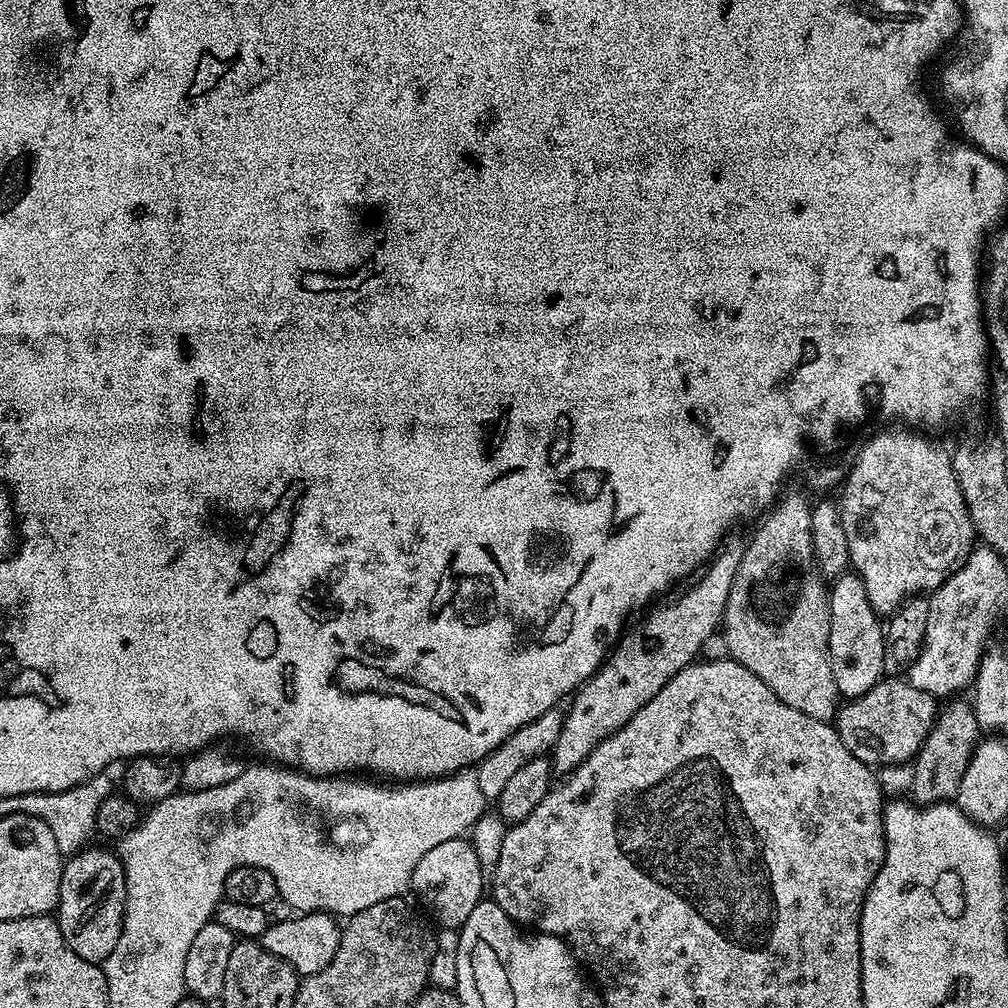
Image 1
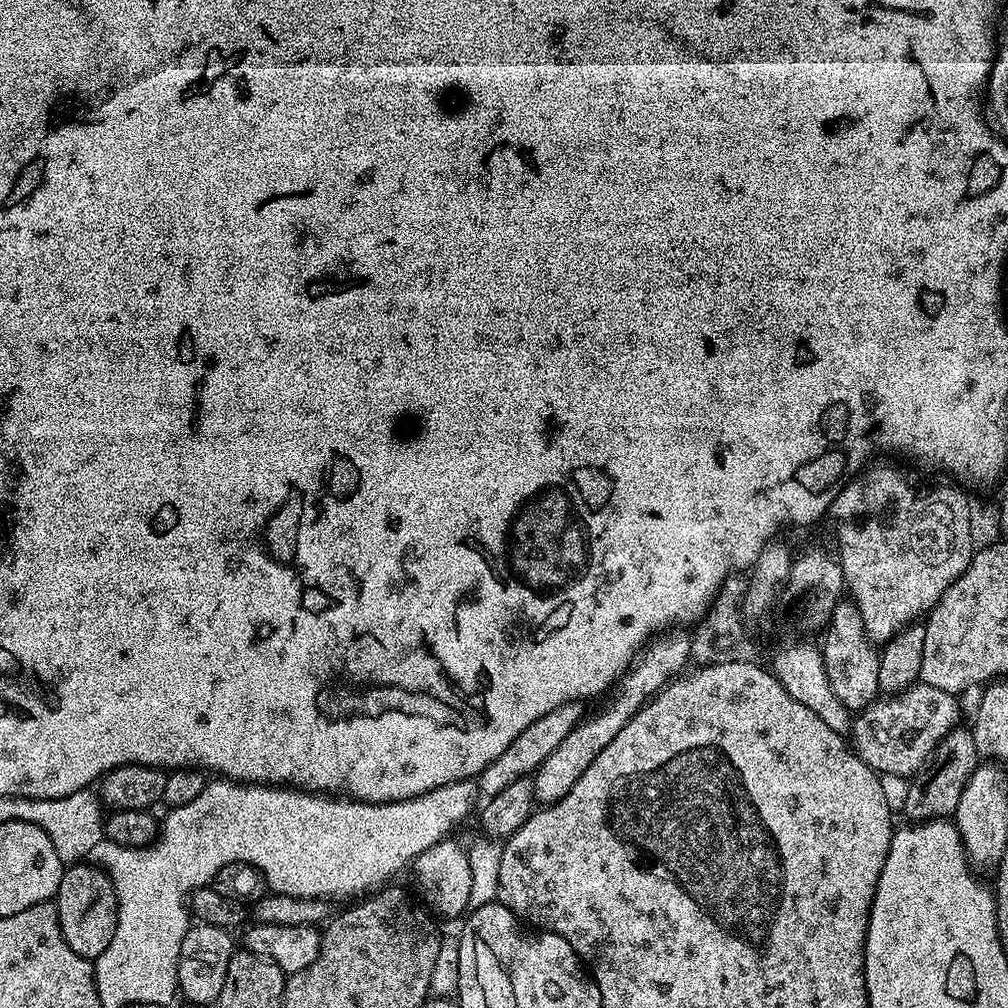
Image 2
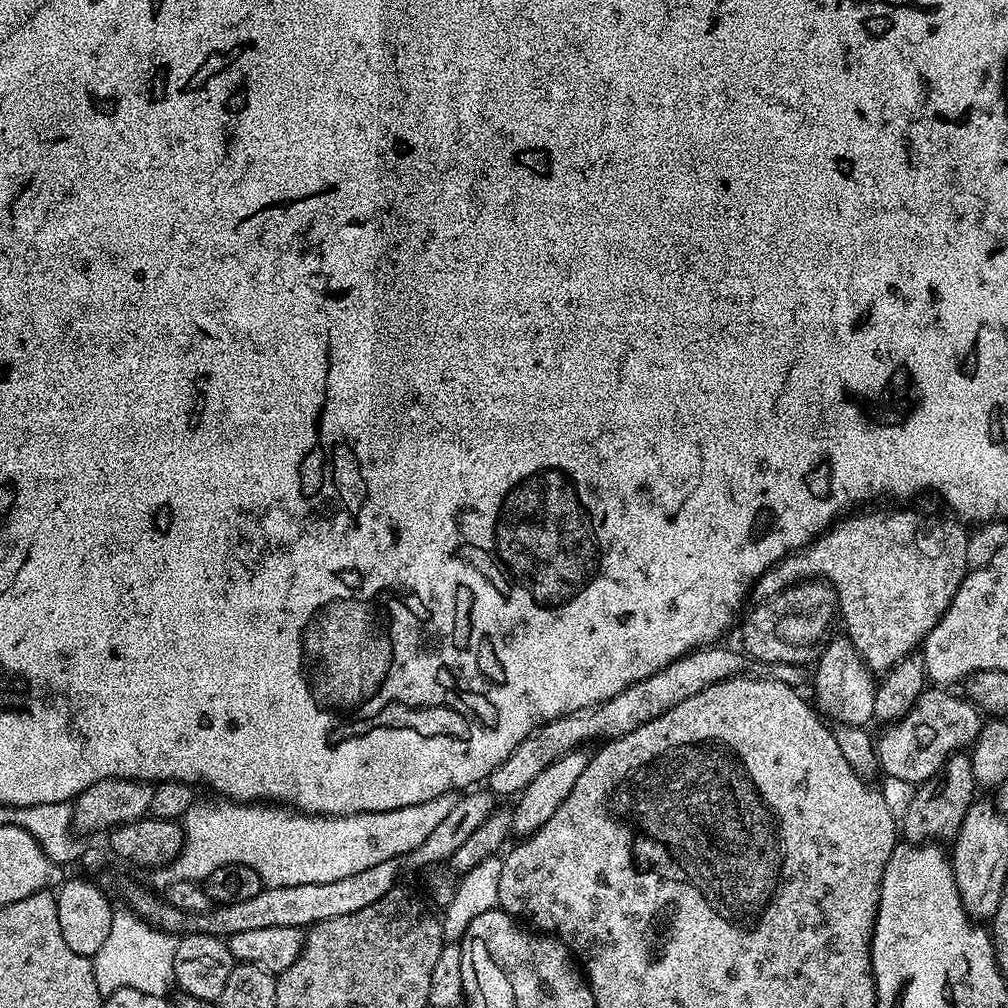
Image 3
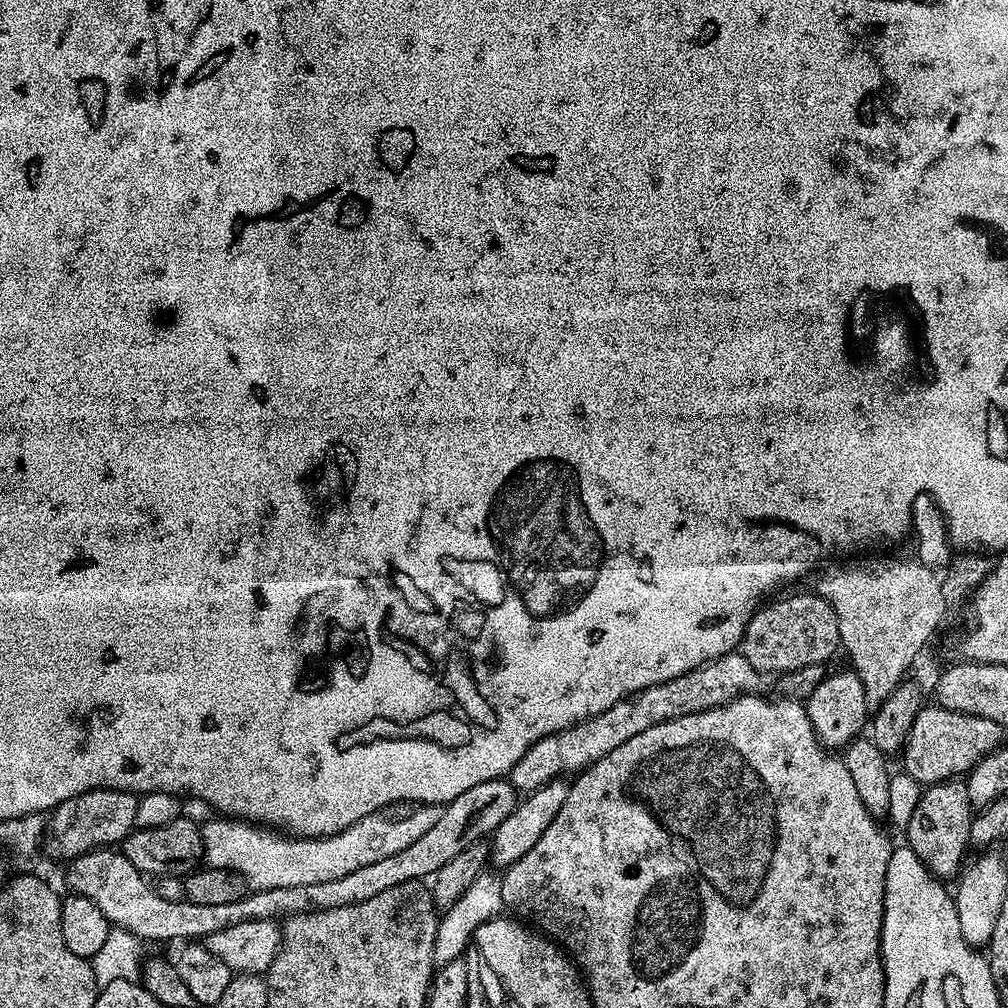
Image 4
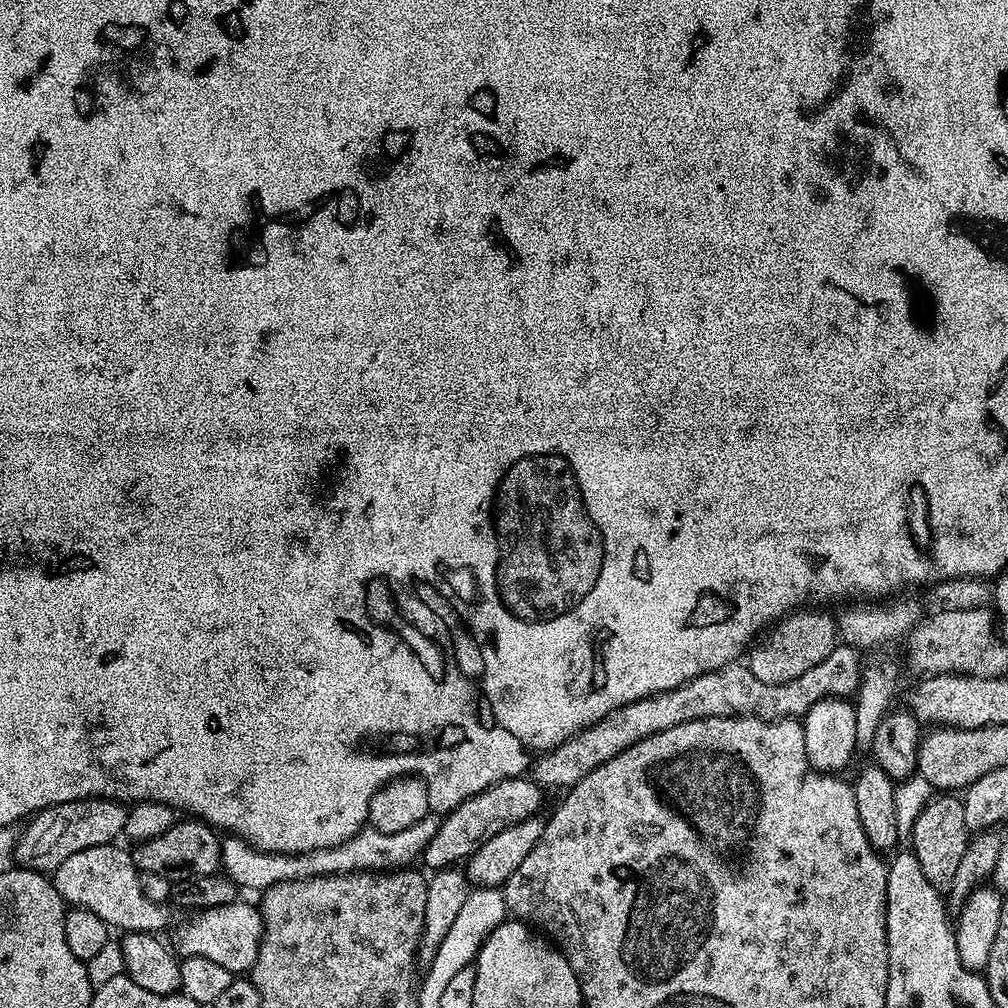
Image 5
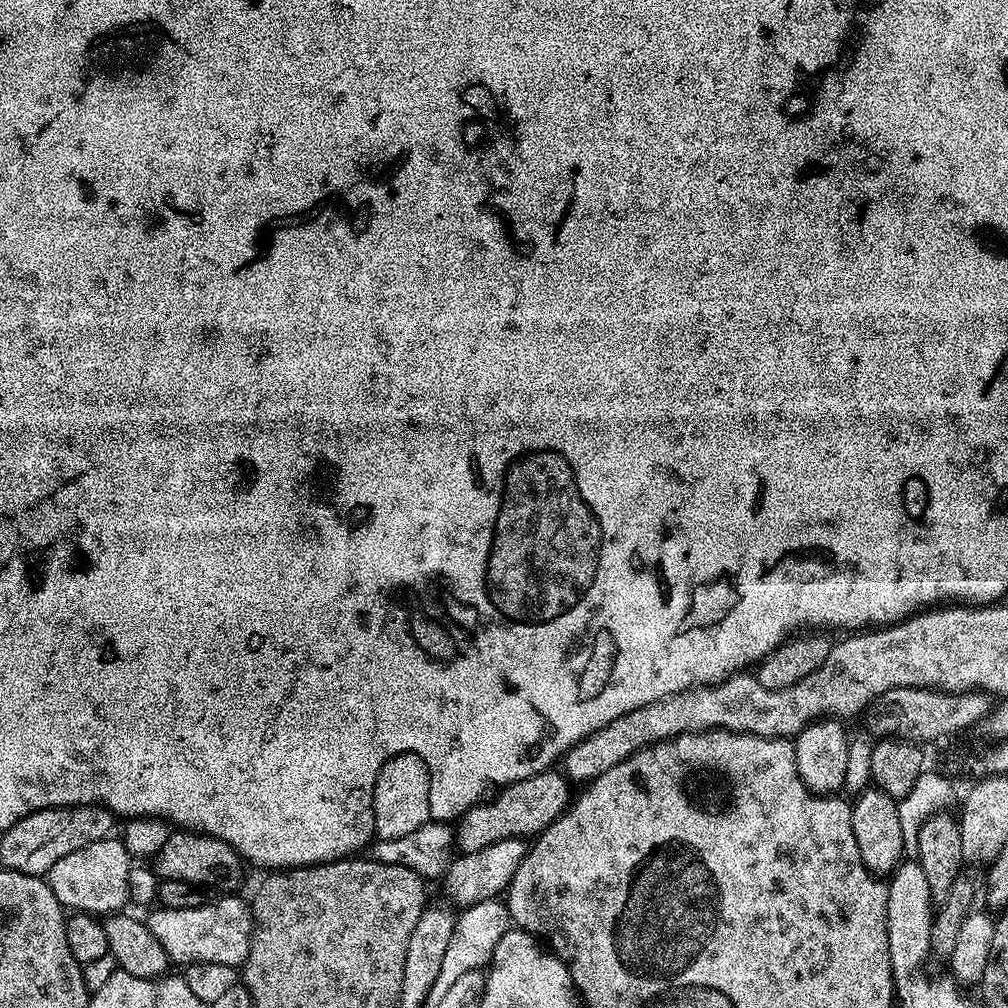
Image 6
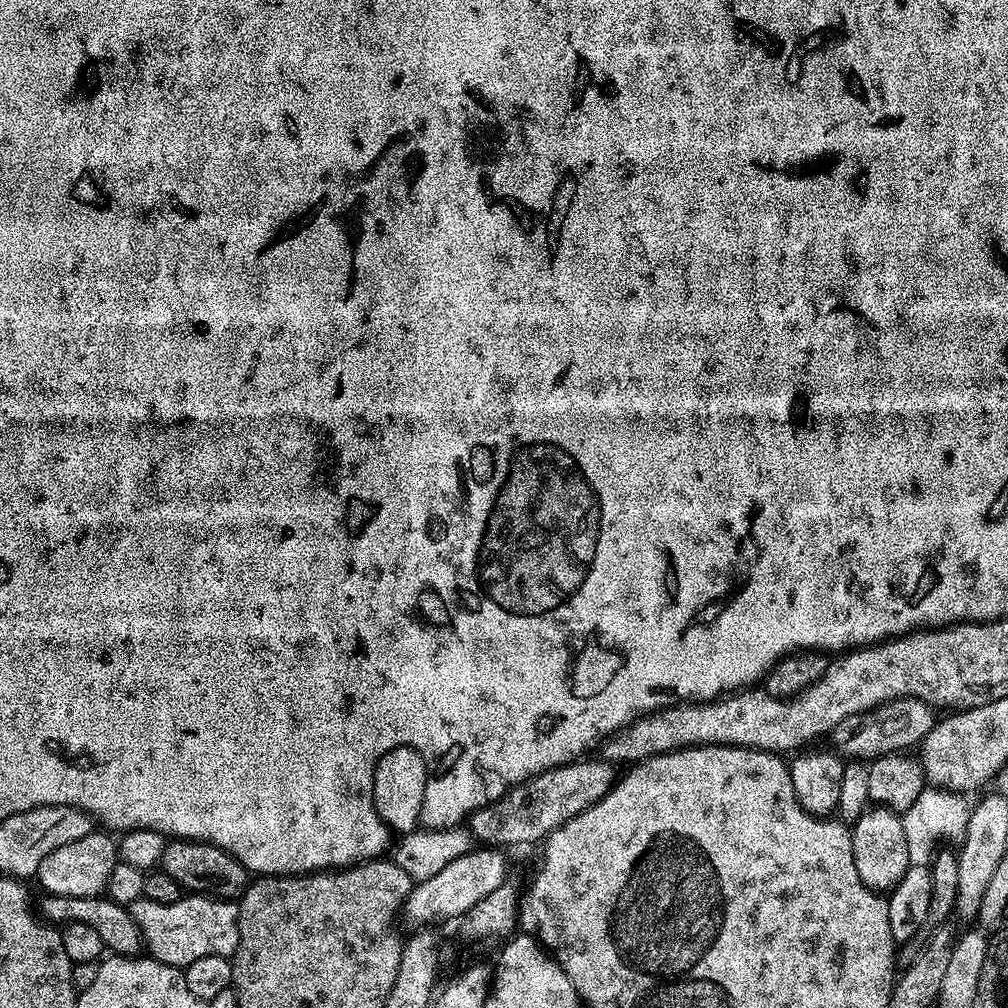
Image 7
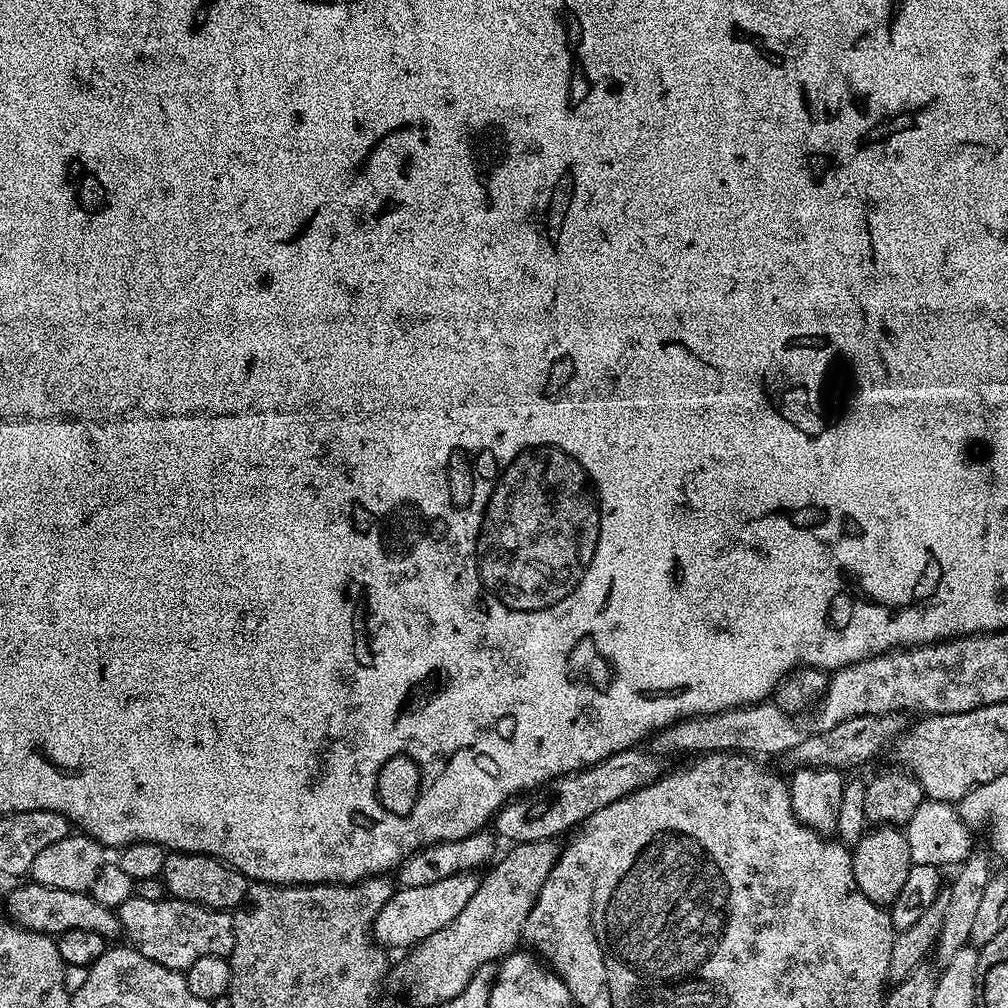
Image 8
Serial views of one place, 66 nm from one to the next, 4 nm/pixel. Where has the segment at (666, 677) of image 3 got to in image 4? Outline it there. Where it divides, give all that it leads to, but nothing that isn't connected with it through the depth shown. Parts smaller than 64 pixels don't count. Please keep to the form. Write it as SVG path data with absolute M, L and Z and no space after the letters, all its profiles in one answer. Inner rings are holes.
M739 650L728 652L678 678L643 688L641 692L627 696L622 702L610 706L610 710L592 716L589 720L583 720L581 724L576 724L573 728L555 732L534 742L534 746L530 746L530 750L526 750L522 758L518 758L518 762L506 779L517 793L533 792L546 782L561 779L568 774L564 772L572 772L571 774L583 772L598 758L610 754L610 750L618 750L622 742L630 742L630 738L642 734L642 730L650 730L650 726L686 714L720 708L739 696L759 693L760 680L762 680L761 673L755 672L750 662L746 662L743 652Z

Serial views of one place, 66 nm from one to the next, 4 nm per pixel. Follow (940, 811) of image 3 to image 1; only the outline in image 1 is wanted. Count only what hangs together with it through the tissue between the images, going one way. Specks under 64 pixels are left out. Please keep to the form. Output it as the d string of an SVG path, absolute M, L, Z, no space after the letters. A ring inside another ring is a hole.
M960 698L949 699L945 703L949 704L937 711L930 734L926 734L912 764L913 786L910 796L921 806L955 801L958 786L962 786L962 774L966 774L966 766L970 766L970 758L982 736L971 703L967 699L956 699Z

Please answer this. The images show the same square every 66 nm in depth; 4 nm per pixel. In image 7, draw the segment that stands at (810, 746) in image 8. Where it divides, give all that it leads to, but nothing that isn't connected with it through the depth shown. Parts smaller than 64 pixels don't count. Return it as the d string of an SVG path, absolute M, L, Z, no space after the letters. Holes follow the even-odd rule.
M889 700L886 704L879 704L869 712L848 716L830 733L831 747L841 757L852 762L871 762L877 756L886 756L889 752L899 752L917 745L930 734L930 730L936 724L937 713L931 704L921 700Z

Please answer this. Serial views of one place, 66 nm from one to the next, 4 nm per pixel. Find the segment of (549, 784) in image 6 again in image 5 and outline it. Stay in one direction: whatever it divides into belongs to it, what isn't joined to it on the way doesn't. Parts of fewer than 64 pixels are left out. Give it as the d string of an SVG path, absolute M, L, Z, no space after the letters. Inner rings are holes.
M531 778L503 780L462 802L453 812L447 813L441 819L434 838L425 846L422 853L423 867L428 870L439 870L453 867L457 862L467 861L494 834L502 834L510 826L522 822L526 818L537 815L541 810L545 793L539 784ZM460 860L460 861L456 861ZM428 867L428 868L427 868Z

